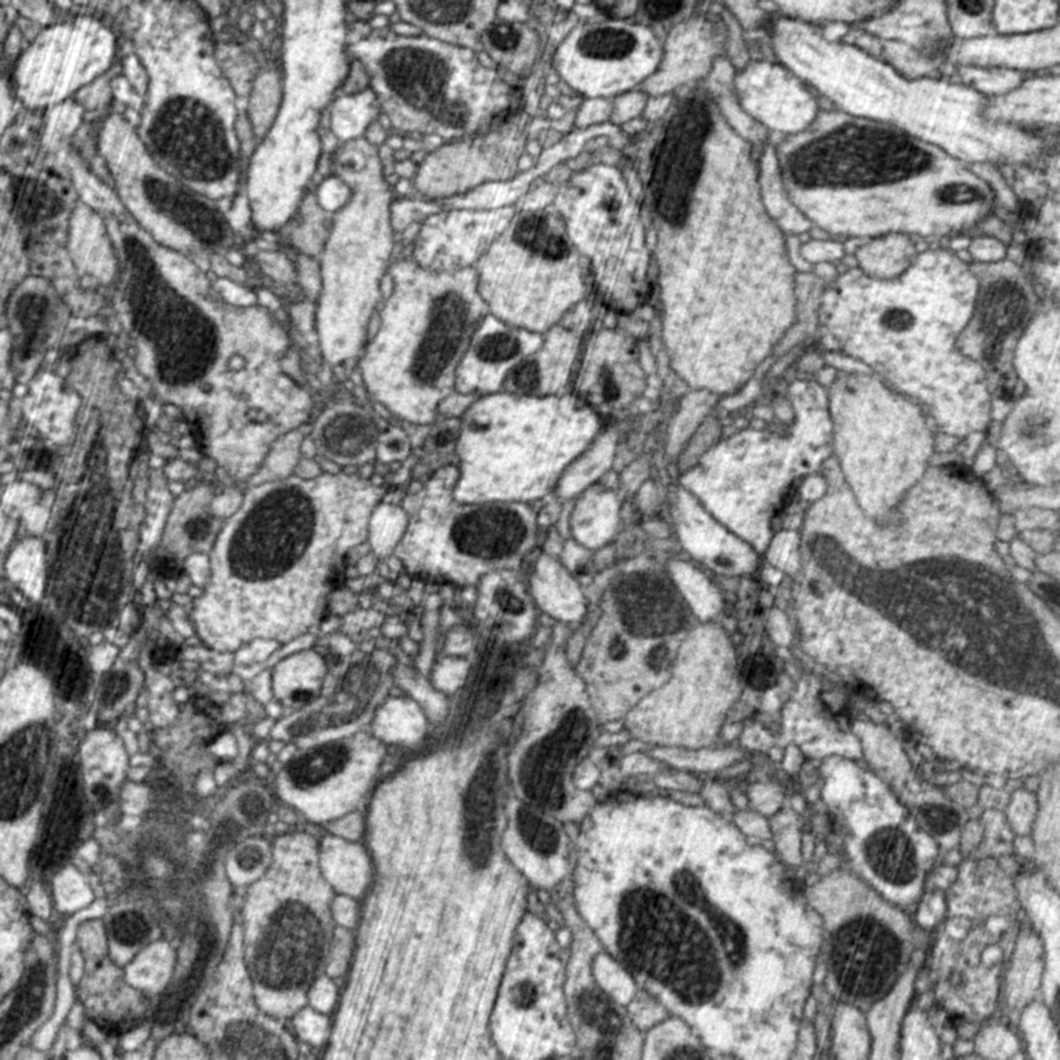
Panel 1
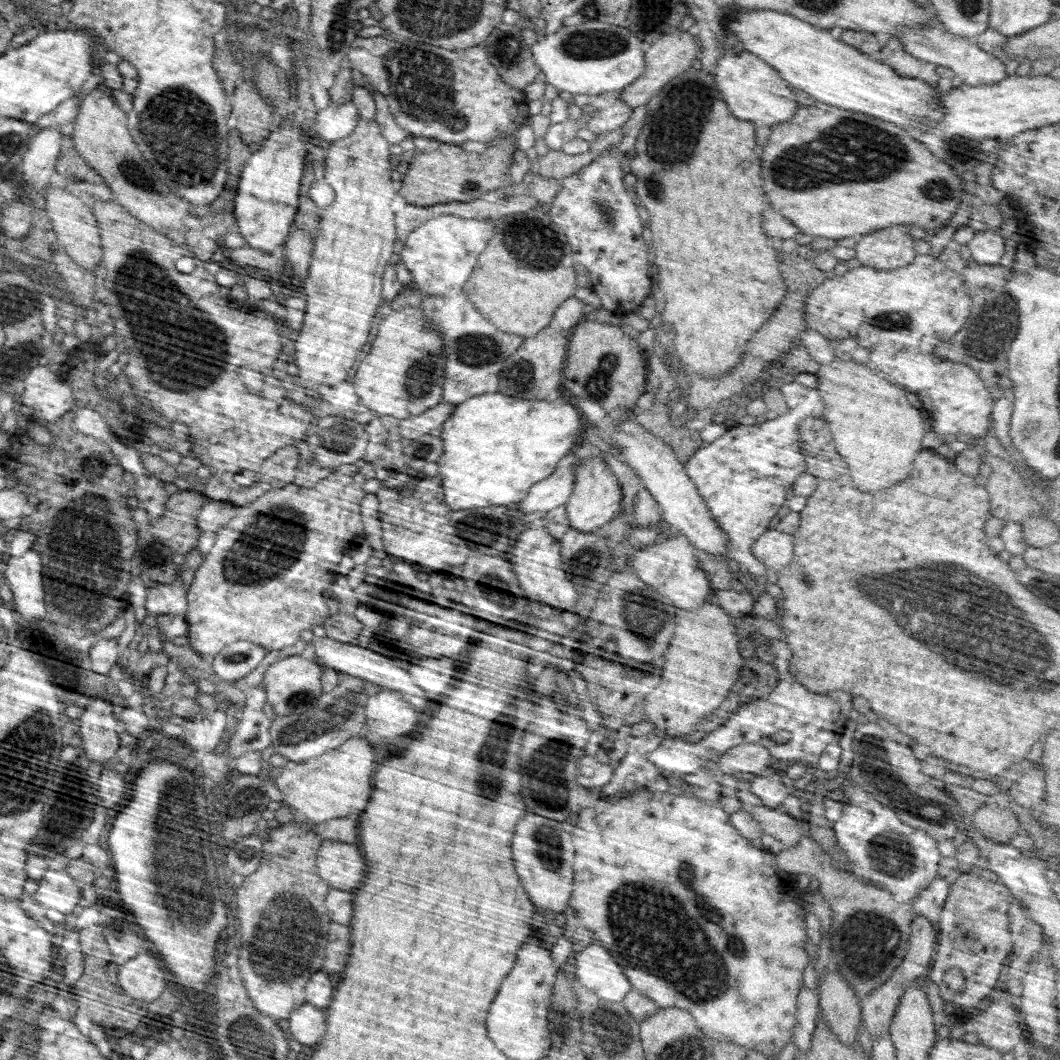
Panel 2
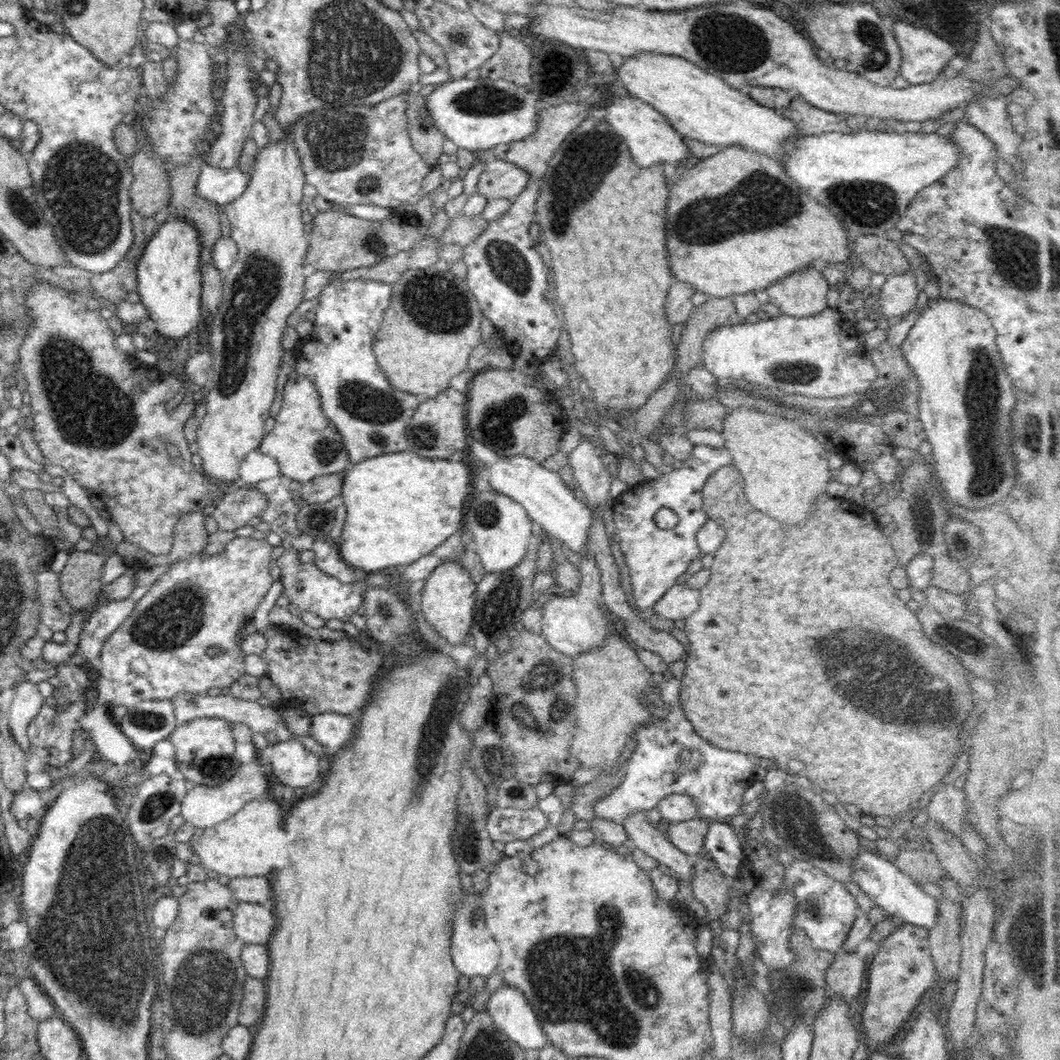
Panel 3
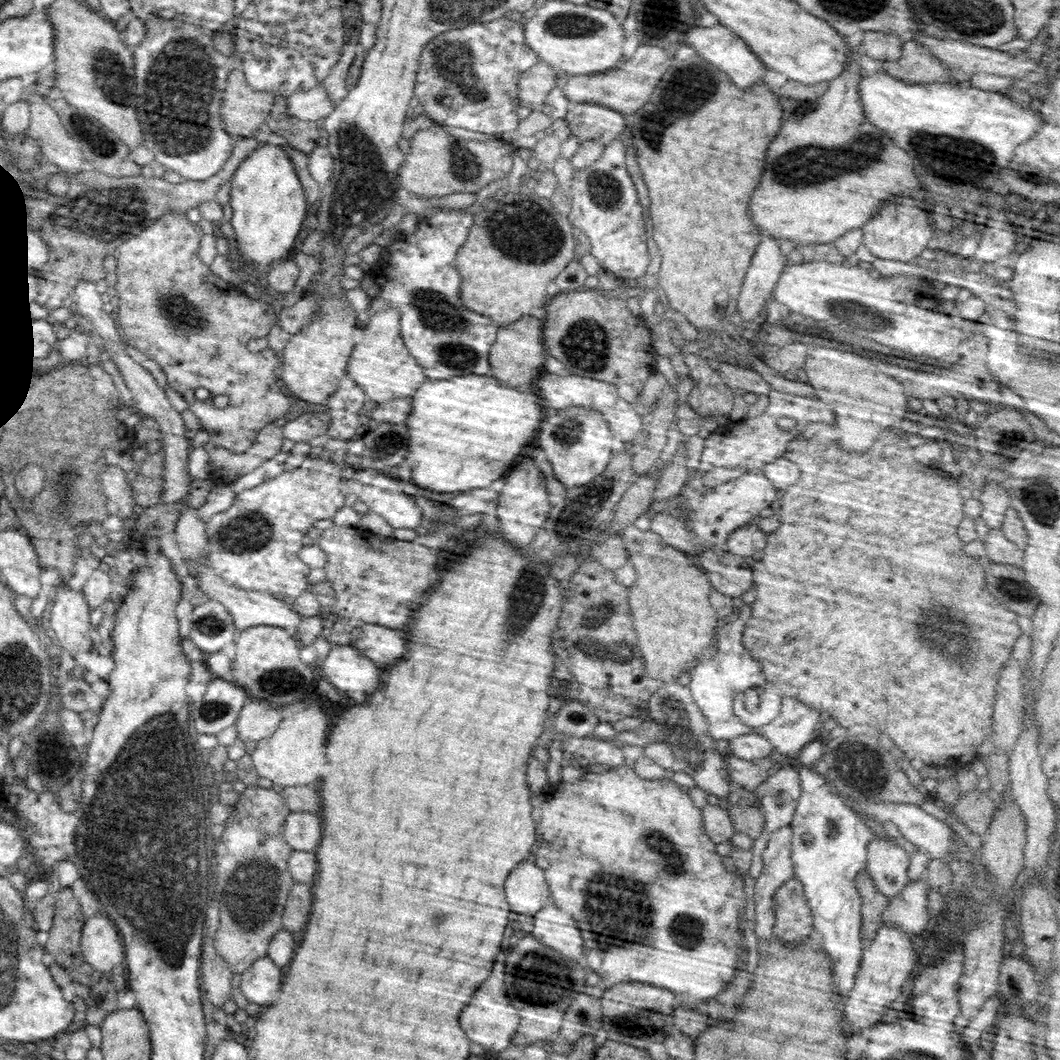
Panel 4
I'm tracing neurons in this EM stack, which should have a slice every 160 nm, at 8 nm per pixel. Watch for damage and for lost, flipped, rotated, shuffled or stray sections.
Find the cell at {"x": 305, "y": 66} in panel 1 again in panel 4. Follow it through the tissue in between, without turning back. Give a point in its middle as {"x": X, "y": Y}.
{"x": 267, "y": 201}

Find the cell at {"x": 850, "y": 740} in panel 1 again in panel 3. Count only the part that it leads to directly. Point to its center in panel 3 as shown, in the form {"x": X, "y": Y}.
{"x": 653, "y": 770}

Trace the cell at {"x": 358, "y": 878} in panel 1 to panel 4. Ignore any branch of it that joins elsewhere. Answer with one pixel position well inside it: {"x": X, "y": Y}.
{"x": 303, "y": 831}

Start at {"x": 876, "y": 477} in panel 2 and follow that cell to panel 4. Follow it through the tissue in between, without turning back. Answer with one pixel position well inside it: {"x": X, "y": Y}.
{"x": 866, "y": 401}

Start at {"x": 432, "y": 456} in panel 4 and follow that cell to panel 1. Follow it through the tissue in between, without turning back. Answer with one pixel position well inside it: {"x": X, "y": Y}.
{"x": 512, "y": 447}

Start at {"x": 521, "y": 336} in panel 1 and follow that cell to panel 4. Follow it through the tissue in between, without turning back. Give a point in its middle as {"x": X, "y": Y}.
{"x": 418, "y": 276}

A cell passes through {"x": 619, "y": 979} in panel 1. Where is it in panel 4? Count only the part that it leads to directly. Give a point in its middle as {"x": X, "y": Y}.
{"x": 556, "y": 929}

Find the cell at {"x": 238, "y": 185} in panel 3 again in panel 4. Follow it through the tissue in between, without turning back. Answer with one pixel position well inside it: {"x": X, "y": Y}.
{"x": 313, "y": 105}

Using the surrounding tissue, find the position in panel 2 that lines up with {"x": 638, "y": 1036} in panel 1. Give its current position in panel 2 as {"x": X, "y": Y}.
{"x": 638, "y": 1036}

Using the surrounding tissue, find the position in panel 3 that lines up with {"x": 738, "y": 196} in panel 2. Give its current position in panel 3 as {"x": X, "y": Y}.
{"x": 651, "y": 250}

